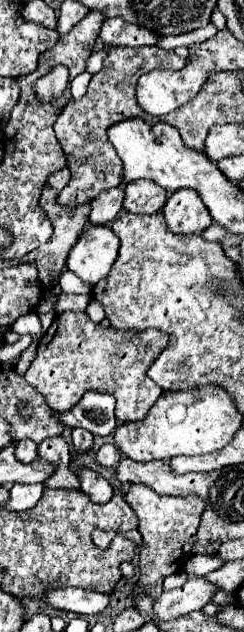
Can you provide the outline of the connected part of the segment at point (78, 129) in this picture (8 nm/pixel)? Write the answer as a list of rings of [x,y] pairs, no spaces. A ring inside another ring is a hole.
[[[109,46],[107,48],[107,56],[103,60],[103,68],[101,72],[97,72],[91,82],[89,82],[89,88],[87,88],[87,94],[79,100],[73,100],[73,102],[67,102],[67,106],[63,108],[61,116],[57,118],[57,122],[53,124],[53,130],[55,130],[55,136],[67,156],[67,162],[71,160],[71,182],[59,192],[59,202],[61,204],[67,204],[67,206],[75,206],[75,204],[85,204],[85,202],[91,202],[97,194],[101,194],[103,190],[109,190],[113,186],[119,186],[121,184],[121,178],[123,178],[123,166],[121,166],[121,158],[117,156],[115,148],[109,144],[107,140],[107,130],[121,122],[121,120],[127,120],[127,118],[141,118],[141,120],[147,120],[147,116],[143,116],[143,112],[139,112],[139,106],[135,104],[135,84],[139,80],[141,74],[145,72],[151,72],[155,68],[183,68],[185,66],[185,60],[179,58],[173,50],[163,50],[163,48],[115,48],[115,46]]]

